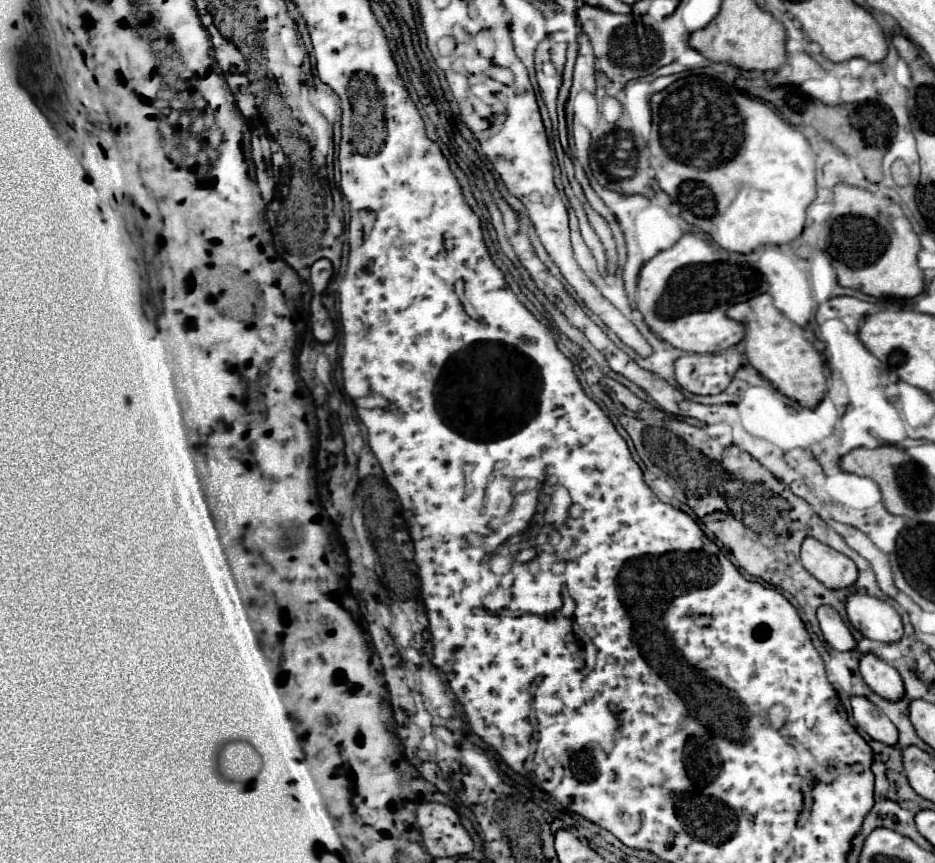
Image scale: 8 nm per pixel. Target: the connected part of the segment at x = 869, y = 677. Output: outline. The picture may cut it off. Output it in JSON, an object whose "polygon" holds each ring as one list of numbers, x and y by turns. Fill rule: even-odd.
{"polygon":[[863,654,859,660,859,672,865,684,883,698,901,698,901,676,893,666,877,658,875,654]]}

